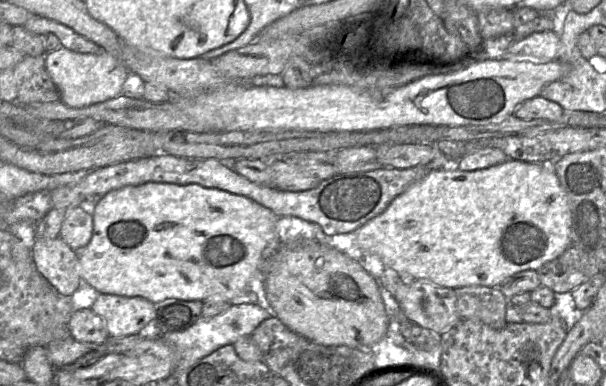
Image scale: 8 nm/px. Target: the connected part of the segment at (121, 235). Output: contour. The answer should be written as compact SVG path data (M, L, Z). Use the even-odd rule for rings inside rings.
M148 182L141 185L136 186L125 186L120 189L112 190L101 197L98 203L95 205L94 212L93 212L93 235L90 242L83 247L82 249L77 249L75 251L78 252L78 271L81 276L82 282L86 282L92 287L94 287L100 294L113 294L119 296L126 296L126 297L141 297L144 298L155 305L167 300L167 299L176 299L181 301L194 301L200 300L204 301L208 298L225 298L229 301L235 299L236 297L240 296L244 292L247 291L247 287L249 286L249 282L253 278L253 276L261 270L261 266L263 262L269 258L271 255L275 254L279 249L279 238L277 235L277 222L279 217L274 214L270 209L260 205L259 203L253 201L250 198L245 196L232 194L220 189L215 188L205 188L198 184L187 184L187 185L177 185L177 184L170 184L170 183L155 183L155 182Z

